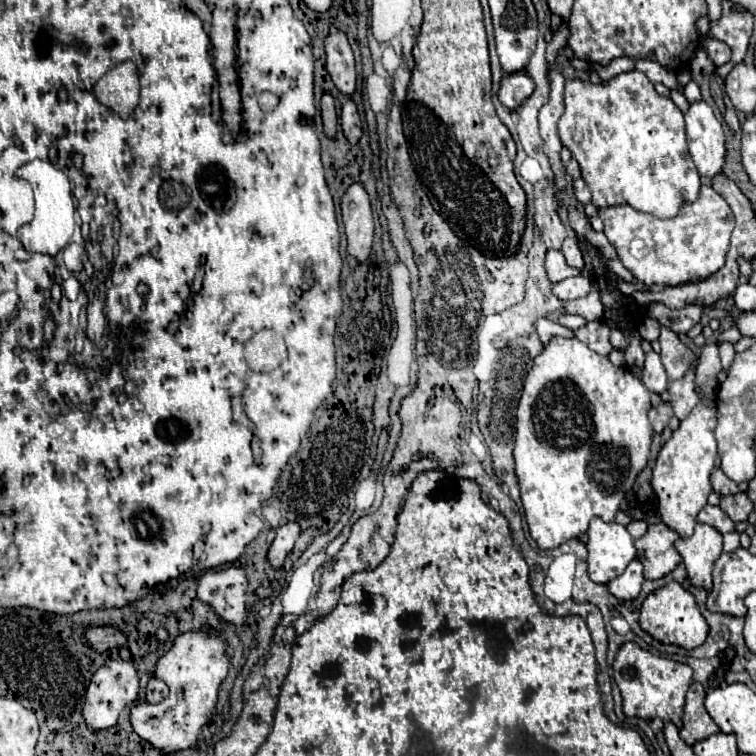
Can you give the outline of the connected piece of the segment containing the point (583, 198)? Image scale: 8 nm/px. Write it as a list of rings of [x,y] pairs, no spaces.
[[[578,178],[578,180],[574,180],[574,184],[572,184],[572,188],[574,188],[574,194],[576,194],[576,200],[580,202],[580,204],[588,204],[590,202],[590,190],[588,190],[588,186],[586,186],[586,182],[582,180],[582,178]]]

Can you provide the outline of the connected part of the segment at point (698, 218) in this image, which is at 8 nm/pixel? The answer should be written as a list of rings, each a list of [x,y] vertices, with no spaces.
[[[702,186],[700,198],[686,204],[676,218],[662,220],[652,214],[634,210],[628,204],[600,210],[604,234],[616,248],[620,262],[634,274],[636,280],[652,286],[674,286],[680,282],[704,280],[724,266],[724,258],[734,230],[734,216],[728,202],[712,188]]]

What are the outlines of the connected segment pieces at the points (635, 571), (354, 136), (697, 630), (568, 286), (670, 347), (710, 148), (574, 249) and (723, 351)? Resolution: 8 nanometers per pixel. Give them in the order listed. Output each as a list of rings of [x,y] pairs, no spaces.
[[[634,560],[628,564],[622,576],[608,582],[608,590],[620,600],[634,600],[640,594],[644,576],[642,576],[642,562]]]
[[[348,98],[342,106],[342,116],[340,116],[340,124],[342,124],[342,130],[348,138],[350,144],[356,144],[358,138],[362,136],[362,122],[360,122],[360,114],[358,114],[358,108],[354,104],[352,98]]]
[[[670,580],[666,586],[662,586],[660,590],[646,596],[646,600],[642,604],[642,614],[640,614],[640,626],[650,636],[654,636],[658,642],[662,642],[662,644],[670,642],[670,644],[682,646],[686,650],[700,646],[706,640],[708,630],[710,630],[704,616],[698,610],[696,596],[692,592],[688,592],[686,588],[682,588],[682,584],[678,584],[676,580]]]
[[[574,276],[574,278],[562,280],[562,282],[554,284],[554,288],[552,288],[554,296],[558,296],[562,302],[568,302],[568,300],[574,300],[574,298],[582,298],[590,290],[592,290],[592,284],[590,284],[590,280],[586,276]]]
[[[662,328],[660,334],[660,346],[662,346],[662,364],[668,372],[670,380],[678,380],[682,378],[688,370],[692,370],[696,366],[696,354],[694,350],[670,328]]]
[[[706,102],[690,104],[686,112],[686,134],[690,156],[700,176],[714,178],[720,174],[726,158],[726,134]]]
[[[570,234],[564,242],[562,242],[562,254],[566,256],[568,264],[572,264],[574,268],[582,268],[584,260],[582,260],[582,252],[578,248],[578,238],[574,234]]]
[[[722,342],[720,344],[720,358],[722,358],[722,366],[724,368],[730,368],[730,364],[732,364],[732,360],[734,360],[734,346],[730,344],[730,342]]]

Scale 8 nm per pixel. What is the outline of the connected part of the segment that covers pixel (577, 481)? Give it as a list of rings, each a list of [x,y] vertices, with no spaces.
[[[554,336],[550,340],[550,344],[544,348],[544,352],[534,358],[534,366],[526,376],[524,392],[522,392],[522,398],[520,398],[520,404],[518,404],[518,412],[516,412],[514,460],[516,460],[516,476],[520,480],[522,504],[524,504],[524,514],[526,514],[526,522],[528,522],[528,528],[530,528],[530,536],[536,540],[540,550],[552,550],[552,548],[558,548],[560,544],[564,544],[572,538],[580,538],[582,534],[586,534],[590,520],[596,518],[596,516],[602,518],[604,522],[612,522],[616,518],[620,502],[624,500],[626,492],[634,486],[636,476],[646,468],[646,462],[648,462],[648,456],[650,456],[652,426],[650,426],[650,420],[648,420],[648,410],[650,410],[650,392],[642,384],[642,380],[638,380],[630,372],[628,366],[614,366],[606,356],[596,354],[584,342],[580,342],[578,338],[568,340],[568,338]]]

